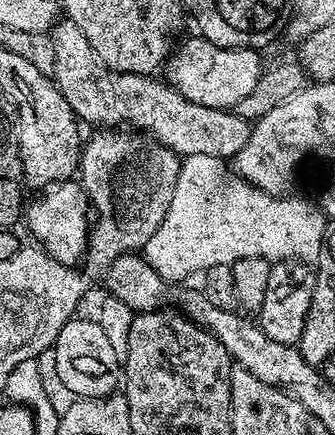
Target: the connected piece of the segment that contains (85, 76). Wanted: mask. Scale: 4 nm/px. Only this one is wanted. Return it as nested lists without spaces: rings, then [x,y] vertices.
[[[67,17],[61,18],[50,34],[54,41],[54,69],[51,78],[62,93],[62,97],[66,97],[77,120],[85,124],[97,123],[95,126],[100,129],[135,129],[137,132],[147,133],[157,143],[164,144],[181,157],[205,155],[232,161],[242,149],[242,145],[246,145],[252,129],[249,120],[243,119],[235,110],[210,109],[206,105],[198,105],[182,97],[182,93],[169,87],[167,82],[160,80],[159,83],[156,77],[122,75],[110,70],[98,57],[98,53],[94,53],[90,41],[86,41],[86,33],[82,33],[82,29],[78,29],[78,25],[74,25],[74,21],[70,21]]]

